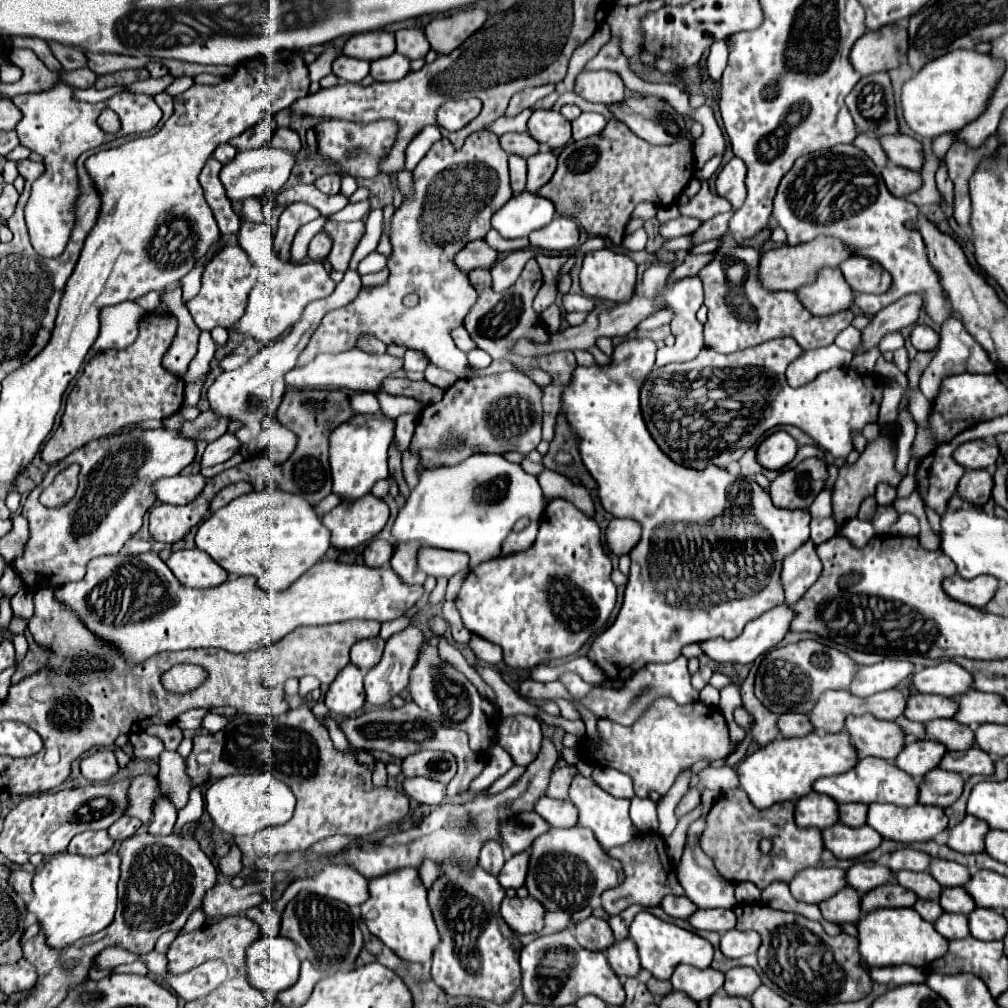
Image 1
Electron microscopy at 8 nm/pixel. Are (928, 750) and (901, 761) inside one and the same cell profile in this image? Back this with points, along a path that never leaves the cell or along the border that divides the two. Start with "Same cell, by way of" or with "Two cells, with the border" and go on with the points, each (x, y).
Same cell, by way of (919, 766)

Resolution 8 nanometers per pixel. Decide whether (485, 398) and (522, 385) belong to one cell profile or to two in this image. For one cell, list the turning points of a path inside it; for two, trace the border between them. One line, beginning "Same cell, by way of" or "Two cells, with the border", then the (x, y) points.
Same cell, by way of (504, 388)

